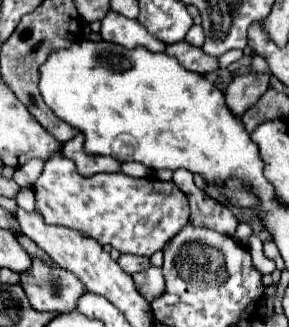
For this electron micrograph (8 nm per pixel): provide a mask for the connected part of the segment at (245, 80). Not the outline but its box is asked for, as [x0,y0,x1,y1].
[226,70,270,116]

